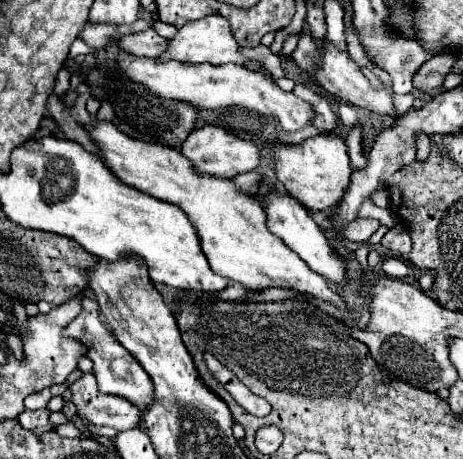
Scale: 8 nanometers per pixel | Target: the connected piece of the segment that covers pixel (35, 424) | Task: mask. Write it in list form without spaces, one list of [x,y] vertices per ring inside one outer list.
[[[25,410],[25,412],[19,414],[17,420],[21,422],[23,428],[33,430],[35,434],[43,434],[43,432],[47,432],[47,430],[53,430],[53,424],[49,422],[47,414],[49,414],[49,410],[35,410],[35,412]]]

